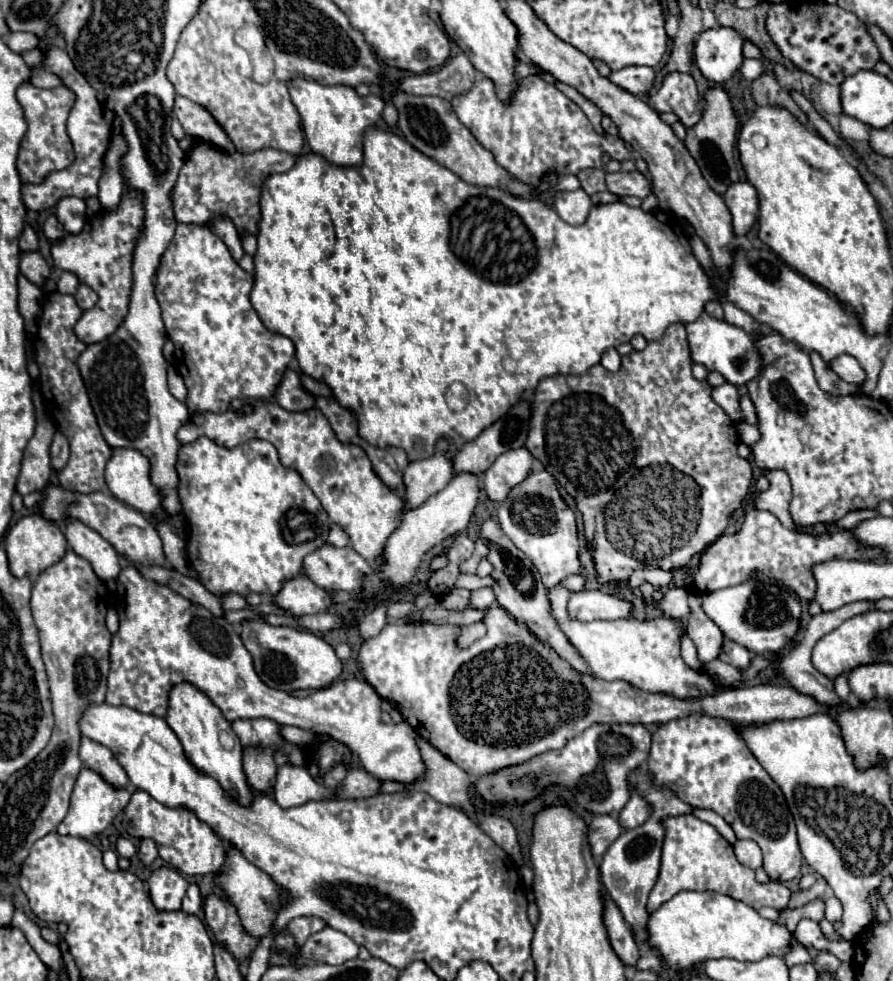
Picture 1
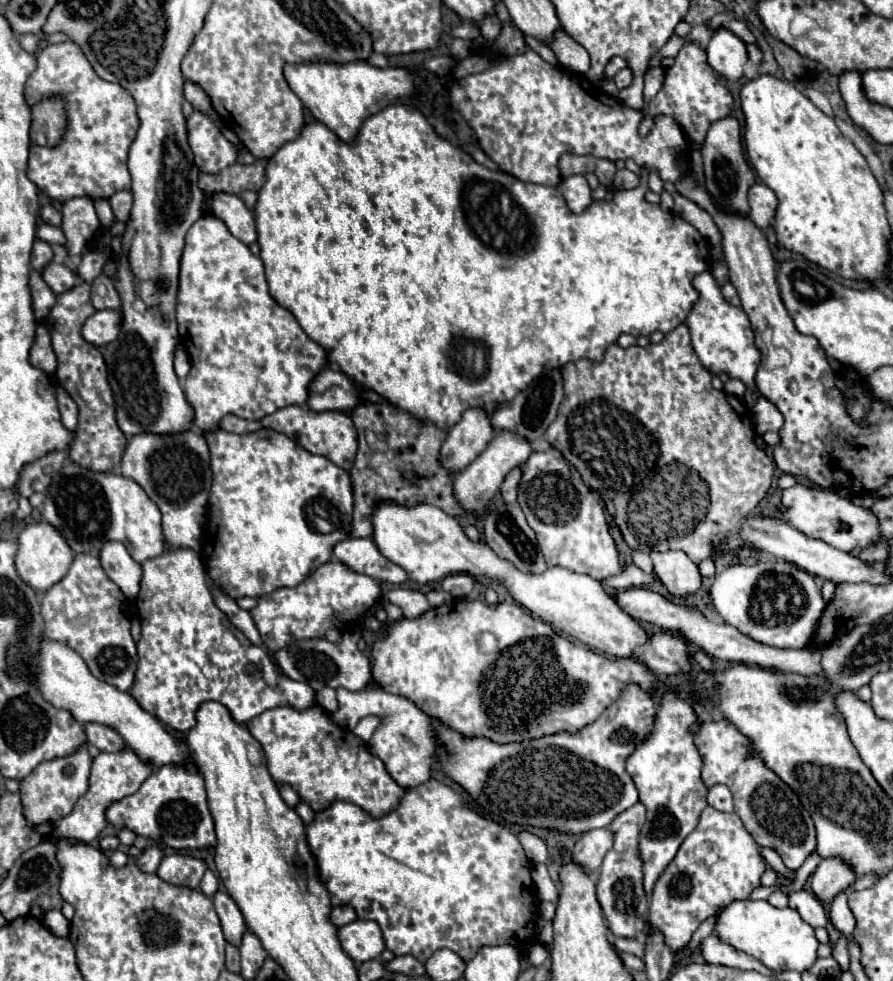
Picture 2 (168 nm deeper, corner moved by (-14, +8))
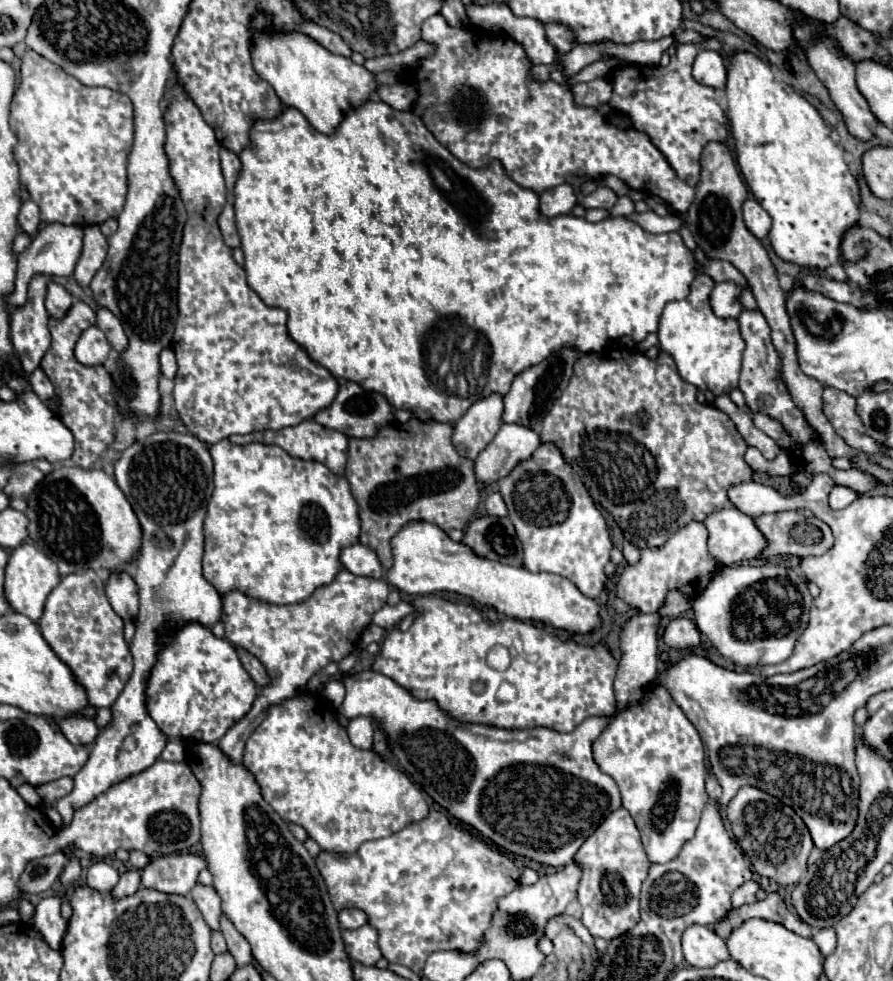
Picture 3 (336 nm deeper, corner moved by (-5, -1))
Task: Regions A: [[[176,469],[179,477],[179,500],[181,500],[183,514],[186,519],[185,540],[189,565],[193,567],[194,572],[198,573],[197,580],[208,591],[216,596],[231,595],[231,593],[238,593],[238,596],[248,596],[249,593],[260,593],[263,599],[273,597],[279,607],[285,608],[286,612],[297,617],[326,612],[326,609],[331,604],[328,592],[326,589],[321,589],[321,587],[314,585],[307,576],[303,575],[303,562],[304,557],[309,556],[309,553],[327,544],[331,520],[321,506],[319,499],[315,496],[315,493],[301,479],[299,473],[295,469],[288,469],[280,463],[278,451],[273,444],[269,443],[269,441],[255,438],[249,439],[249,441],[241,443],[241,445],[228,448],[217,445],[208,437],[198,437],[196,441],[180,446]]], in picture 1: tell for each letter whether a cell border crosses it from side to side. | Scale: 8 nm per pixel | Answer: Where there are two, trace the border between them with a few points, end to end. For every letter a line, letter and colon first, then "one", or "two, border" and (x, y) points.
A: two, border (302, 575), (298, 574), (287, 580), (280, 588), (280, 591), (272, 596)

